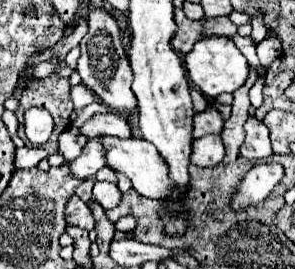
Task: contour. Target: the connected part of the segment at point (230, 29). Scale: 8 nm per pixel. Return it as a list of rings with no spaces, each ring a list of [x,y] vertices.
[[[218,17],[218,19],[204,19],[204,37],[210,35],[222,35],[222,37],[234,37],[238,33],[238,27],[230,21],[230,17]]]

